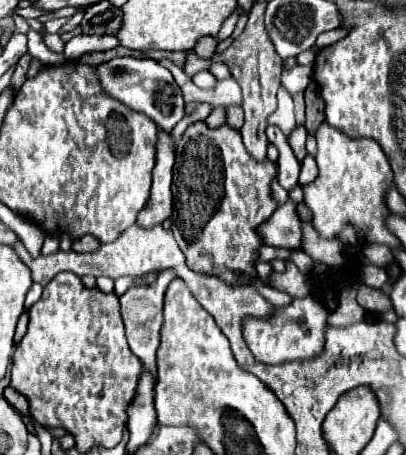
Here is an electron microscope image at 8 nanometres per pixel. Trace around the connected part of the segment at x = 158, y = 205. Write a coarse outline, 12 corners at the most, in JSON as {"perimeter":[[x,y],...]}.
{"perimeter":[[169,133],[157,141],[151,197],[137,225],[155,227],[173,213],[175,149]]}

